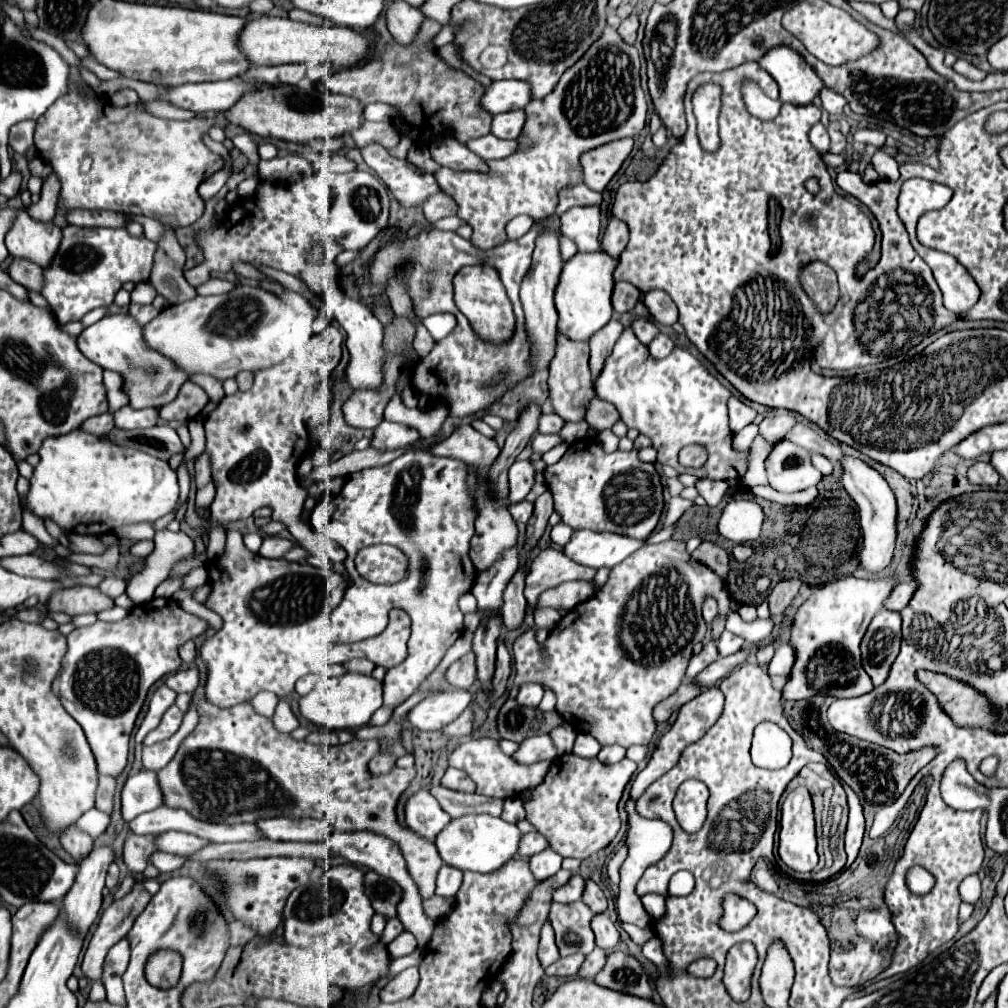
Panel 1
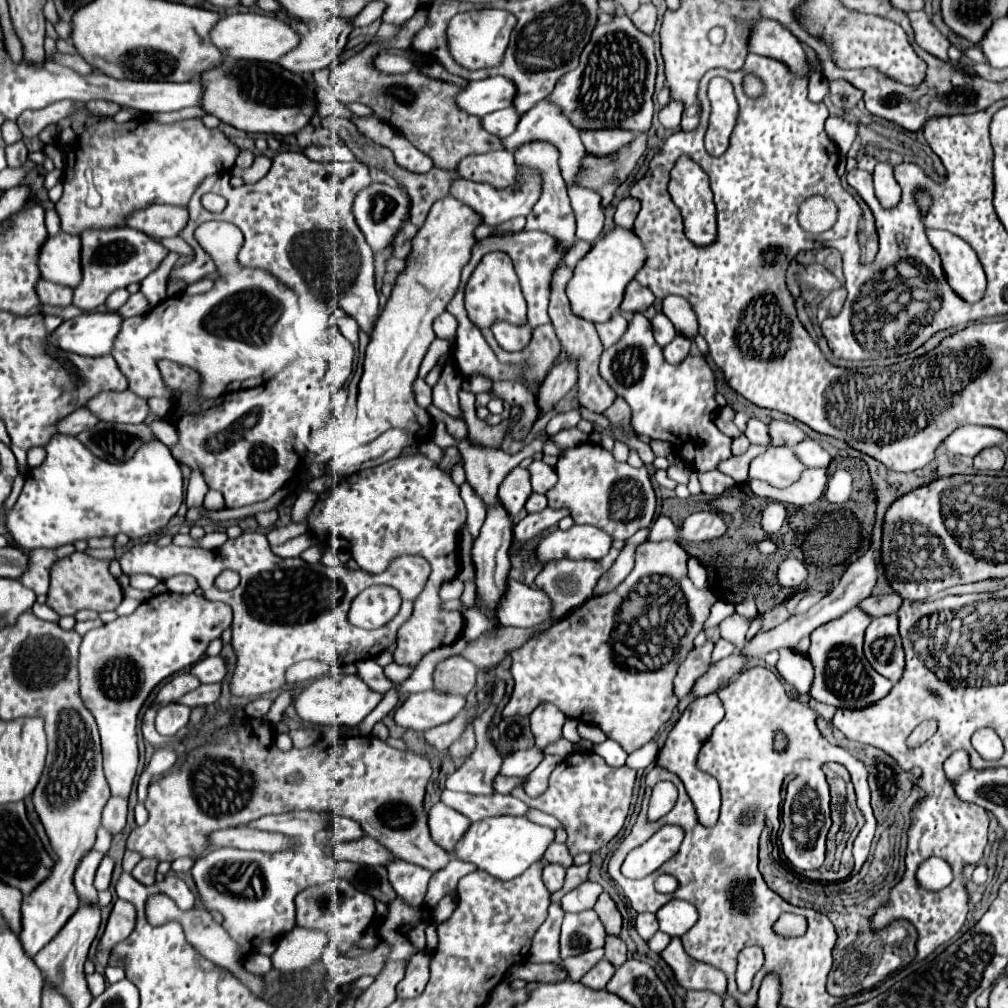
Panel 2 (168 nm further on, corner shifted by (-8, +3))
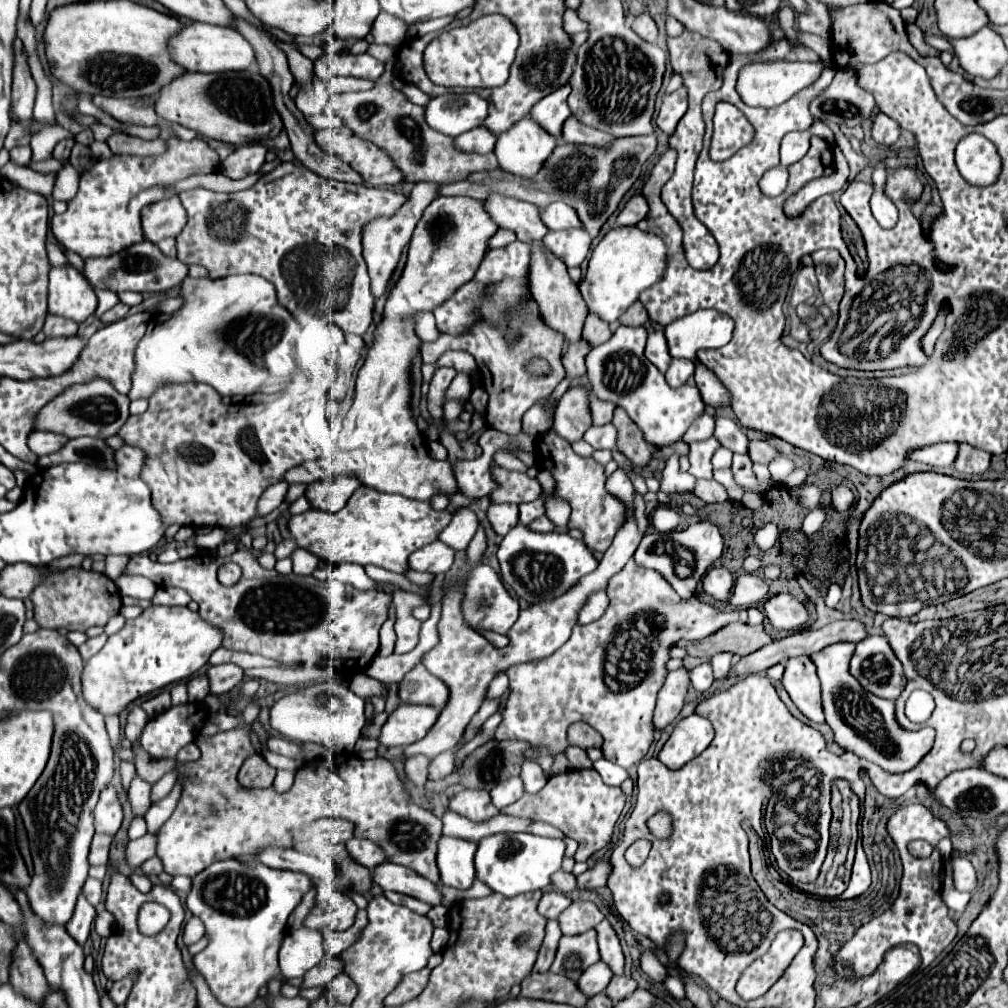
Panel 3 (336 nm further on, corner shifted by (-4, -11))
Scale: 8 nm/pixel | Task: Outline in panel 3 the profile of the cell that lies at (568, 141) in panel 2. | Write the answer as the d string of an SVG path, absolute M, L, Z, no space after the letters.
M569 85L553 91L551 95L543 97L539 103L535 103L533 109L531 109L531 113L529 113L529 117L535 123L539 123L539 127L543 127L545 131L549 131L549 135L553 135L557 141L561 141L563 123L571 115L571 111L567 107L567 95L569 95L569 91L571 91Z

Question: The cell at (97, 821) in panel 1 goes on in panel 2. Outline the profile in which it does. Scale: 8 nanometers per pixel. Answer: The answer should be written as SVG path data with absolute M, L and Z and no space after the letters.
M99 827L99 833L97 833L97 841L95 841L95 849L99 851L99 853L107 853L109 851L109 845L111 845L111 835L103 829L103 827Z

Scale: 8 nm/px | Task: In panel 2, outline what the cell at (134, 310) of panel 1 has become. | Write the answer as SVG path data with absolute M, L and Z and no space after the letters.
M139 291L139 293L131 295L131 297L127 299L127 303L117 309L117 313L119 313L121 317L135 317L135 315L147 313L147 309L149 309L149 301L147 301L145 295Z

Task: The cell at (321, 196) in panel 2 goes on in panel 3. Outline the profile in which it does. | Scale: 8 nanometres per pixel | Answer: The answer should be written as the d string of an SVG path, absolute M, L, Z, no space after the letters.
M281 163L279 167L275 167L271 173L263 175L251 189L247 191L237 191L237 193L213 193L207 189L191 189L191 191L183 191L179 195L185 211L187 211L187 225L185 229L177 235L177 257L191 265L203 265L209 271L209 279L219 279L219 277L227 277L227 275L235 275L235 273L255 273L265 277L267 281L271 281L277 289L277 297L279 303L295 313L305 313L305 293L315 293L313 295L313 305L317 307L319 315L325 311L325 315L329 315L339 327L343 327L345 333L355 333L355 335L363 335L371 321L373 321L373 303L375 303L375 295L371 295L371 285L369 285L369 275L367 275L367 267L365 267L365 259L361 255L361 229L367 221L379 217L379 215L393 215L407 199L407 195L403 193L395 193L389 189L379 189L379 187L371 187L371 185L355 185L355 183L341 183L335 179L323 179L321 175L315 175L313 171L307 171L307 167L297 167L293 163Z

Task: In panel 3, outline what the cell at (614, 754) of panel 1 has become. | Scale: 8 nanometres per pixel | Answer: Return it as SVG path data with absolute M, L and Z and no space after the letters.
M601 757L599 761L593 763L593 769L601 775L601 779L607 783L607 785L621 785L625 779L627 779L627 771L611 761L607 761L605 757Z

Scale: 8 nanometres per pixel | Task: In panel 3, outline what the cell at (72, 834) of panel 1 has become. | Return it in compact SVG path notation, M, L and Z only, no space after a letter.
M79 895L77 899L77 905L75 905L75 913L71 917L71 921L65 925L65 929L69 931L69 935L77 941L77 943L85 943L89 933L91 933L91 927L93 927L93 921L95 921L95 907L91 903L87 903L87 899L83 895Z

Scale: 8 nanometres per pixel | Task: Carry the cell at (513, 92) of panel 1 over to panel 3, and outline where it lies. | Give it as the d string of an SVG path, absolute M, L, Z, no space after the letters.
M447 93L433 97L425 109L425 119L435 131L455 137L483 125L489 101L477 93Z

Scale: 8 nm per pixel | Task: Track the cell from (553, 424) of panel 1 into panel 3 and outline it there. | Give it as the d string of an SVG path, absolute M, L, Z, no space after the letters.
M573 387L565 391L565 395L557 405L553 431L559 437L573 443L579 441L589 427L591 427L591 415L589 415L587 391L581 387Z

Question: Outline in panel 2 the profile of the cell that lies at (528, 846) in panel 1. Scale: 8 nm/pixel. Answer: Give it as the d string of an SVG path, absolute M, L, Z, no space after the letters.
M551 843L549 845L549 849L545 853L545 861L547 863L557 863L561 867L571 867L573 865L573 857L567 851L567 845L561 845L561 843Z

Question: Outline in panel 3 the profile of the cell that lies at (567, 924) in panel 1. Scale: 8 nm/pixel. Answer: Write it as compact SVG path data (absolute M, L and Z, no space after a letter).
M589 929L581 935L573 935L573 937L563 935L559 941L557 957L551 965L551 971L577 981L579 975L599 959L601 957L599 957L599 949L597 949L595 929Z

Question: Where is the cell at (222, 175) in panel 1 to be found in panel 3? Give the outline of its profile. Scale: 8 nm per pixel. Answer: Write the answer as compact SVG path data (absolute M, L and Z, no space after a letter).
M261 143L239 147L223 161L221 173L229 179L243 179L247 175L253 175L265 163L265 153L267 149Z

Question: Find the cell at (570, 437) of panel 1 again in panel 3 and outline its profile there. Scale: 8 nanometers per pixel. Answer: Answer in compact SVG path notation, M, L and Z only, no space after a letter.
M603 425L603 427L589 427L583 435L583 439L593 447L593 449L615 449L615 437L617 431L613 425Z

